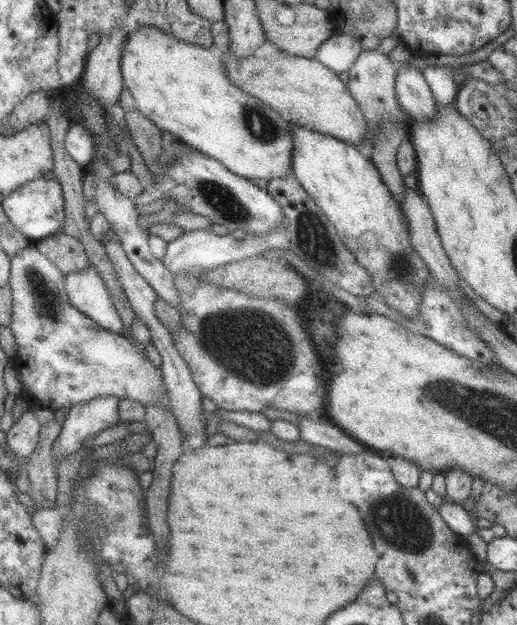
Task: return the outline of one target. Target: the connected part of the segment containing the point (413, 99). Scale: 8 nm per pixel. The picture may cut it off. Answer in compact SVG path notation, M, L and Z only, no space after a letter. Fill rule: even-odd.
M400 64L394 77L394 93L398 105L410 119L428 119L436 113L438 104L434 101L421 71Z

